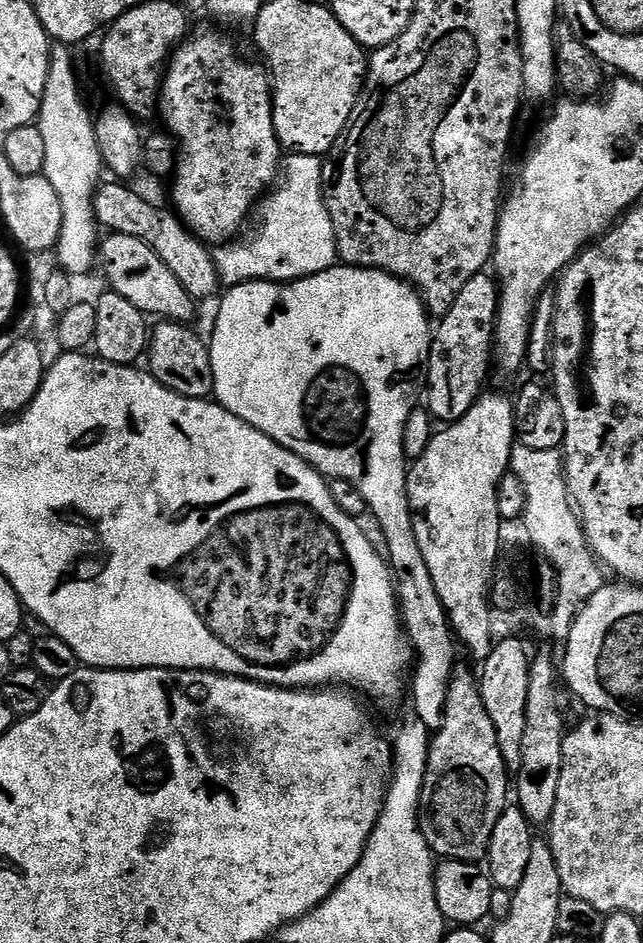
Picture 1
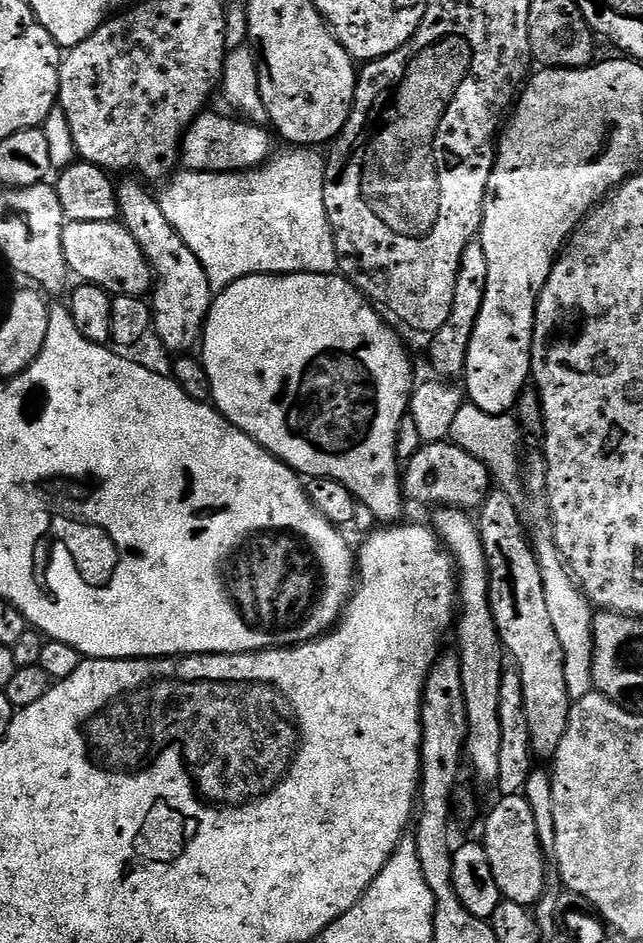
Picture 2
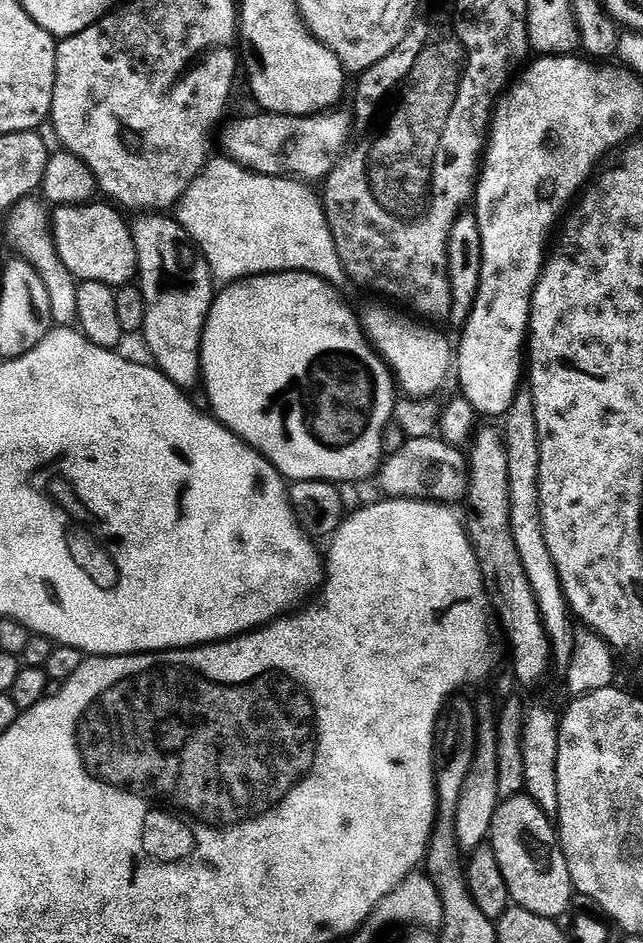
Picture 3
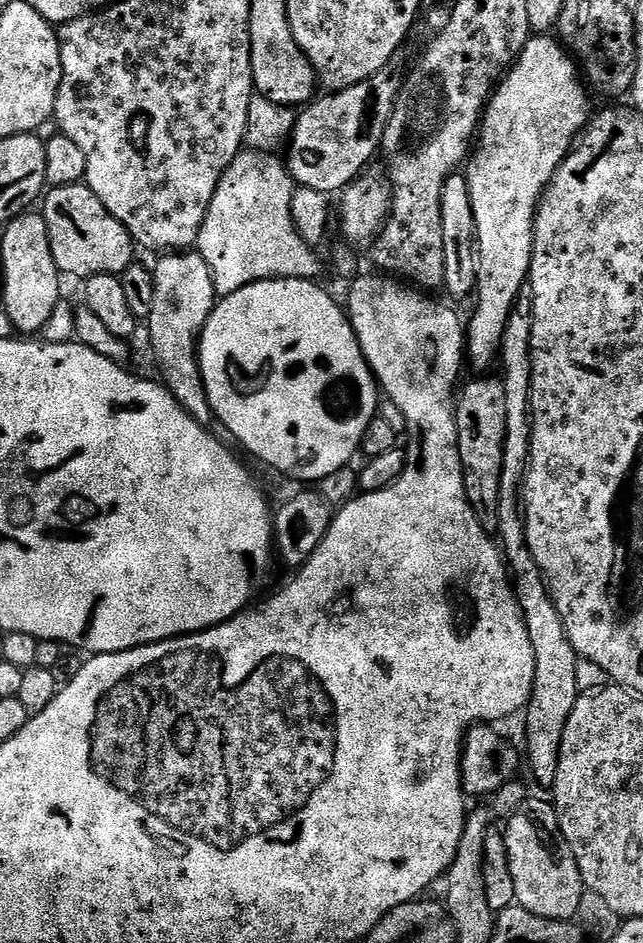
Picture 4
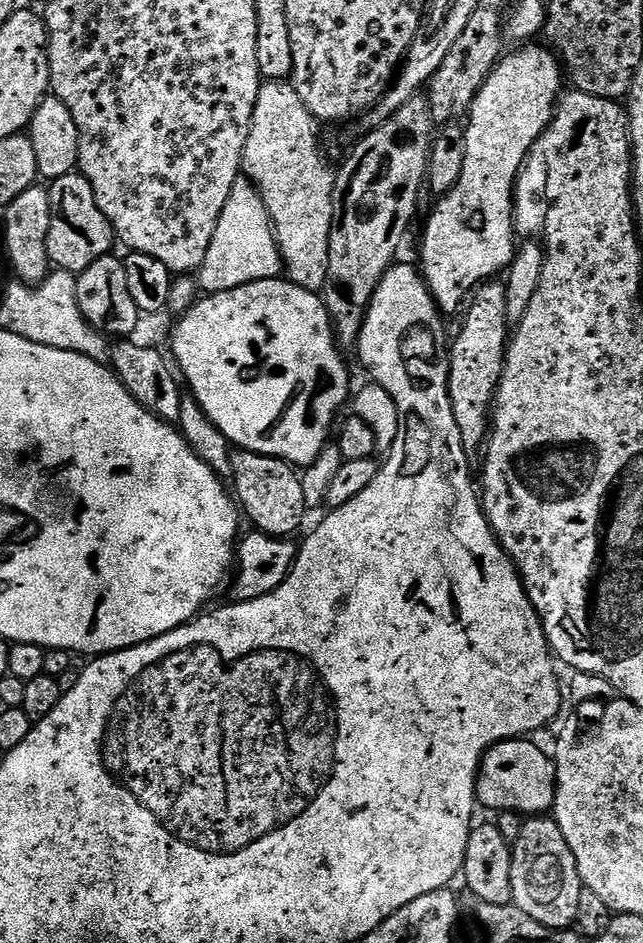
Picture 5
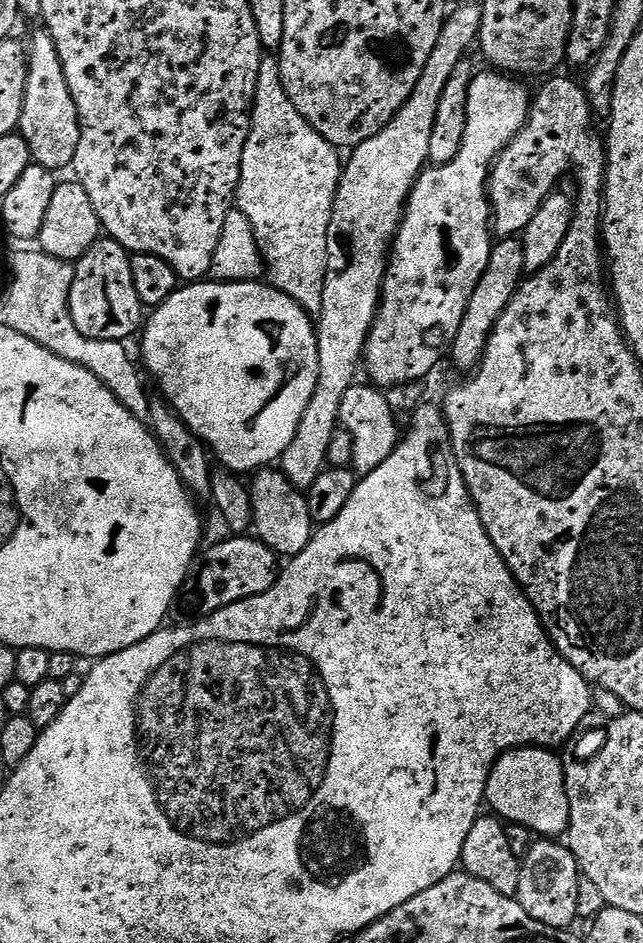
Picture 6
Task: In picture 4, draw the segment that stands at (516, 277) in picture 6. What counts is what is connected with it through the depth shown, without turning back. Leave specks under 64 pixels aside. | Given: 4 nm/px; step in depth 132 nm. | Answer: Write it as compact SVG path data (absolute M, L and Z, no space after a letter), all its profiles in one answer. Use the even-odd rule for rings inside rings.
M472 380L459 389L454 400L458 450L464 471L464 489L468 505L477 516L487 517L488 512L500 506L500 479L504 465L504 439L506 438L506 394L504 385L496 380Z

